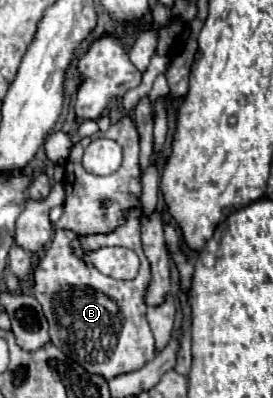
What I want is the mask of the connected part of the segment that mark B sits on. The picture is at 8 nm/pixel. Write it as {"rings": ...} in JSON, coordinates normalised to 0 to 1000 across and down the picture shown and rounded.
{"rings":[[[476,530],[469,555],[403,590],[337,590],[337,595],[308,595],[308,606],[300,606],[300,626],[315,636],[359,631],[374,621],[410,621],[410,616],[469,621],[469,626],[498,631],[498,641],[513,646],[513,676],[505,676],[505,691],[476,706],[432,706],[418,696],[396,696],[396,691],[366,686],[352,671],[322,666],[286,641],[271,641],[271,626],[256,621],[256,606],[271,595],[278,590],[264,580],[212,575],[190,601],[190,616],[176,621],[168,641],[147,651],[147,661],[125,681],[125,746],[154,766],[161,791],[176,802],[183,857],[234,892],[249,892],[256,902],[293,912],[322,937],[352,937],[388,952],[410,952],[425,942],[498,932],[498,927],[527,922],[549,902],[564,902],[564,847],[557,847],[557,832],[535,807],[535,761],[527,761],[527,726],[549,706],[549,666],[542,666],[542,651],[513,616],[513,535]]]}

